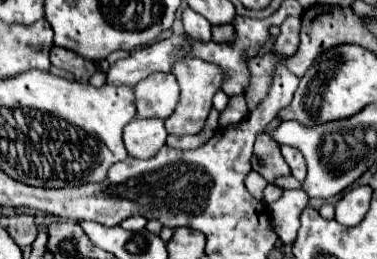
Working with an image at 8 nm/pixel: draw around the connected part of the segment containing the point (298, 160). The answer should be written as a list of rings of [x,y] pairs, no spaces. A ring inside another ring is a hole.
[[[282,145],[280,149],[285,161],[287,161],[287,165],[291,167],[291,175],[301,183],[305,179],[305,175],[307,175],[307,165],[305,165],[303,155],[295,147]]]

